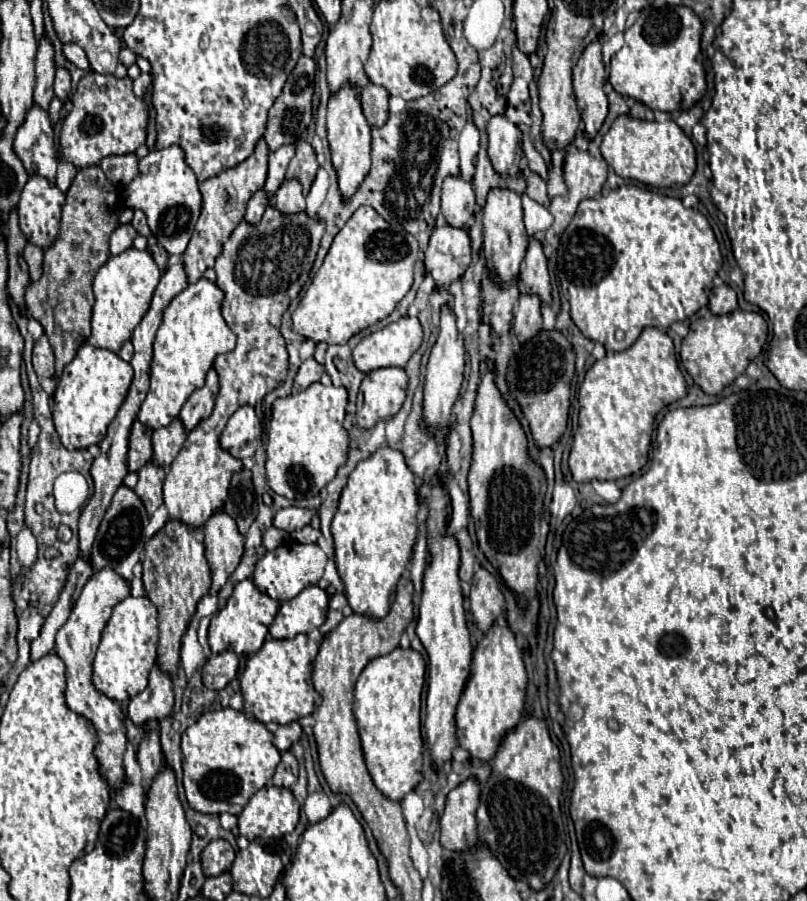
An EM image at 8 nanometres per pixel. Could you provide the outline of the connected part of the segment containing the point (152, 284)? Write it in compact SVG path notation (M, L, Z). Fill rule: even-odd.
M127 248L125 252L111 256L105 266L99 268L95 280L93 280L93 294L95 294L95 306L93 306L93 318L91 318L91 336L87 342L95 348L107 348L111 352L119 352L123 342L127 342L139 324L139 320L145 316L153 290L157 288L161 278L161 272L153 260L153 256L147 250Z

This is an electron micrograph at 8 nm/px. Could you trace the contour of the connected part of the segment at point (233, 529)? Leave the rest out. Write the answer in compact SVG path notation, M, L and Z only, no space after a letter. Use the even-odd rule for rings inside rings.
M217 510L205 522L205 556L213 574L211 594L217 594L237 568L243 556L243 544L245 536L239 532L235 520L231 520L227 512Z

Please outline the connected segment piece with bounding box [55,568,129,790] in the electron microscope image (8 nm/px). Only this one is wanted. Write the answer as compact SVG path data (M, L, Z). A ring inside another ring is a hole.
M103 568L103 572L95 572L87 584L81 590L79 600L75 602L67 622L61 626L55 638L55 652L57 656L65 662L67 666L67 690L65 690L65 700L67 706L81 714L83 718L91 720L97 728L99 734L99 744L95 748L95 756L101 766L101 774L105 780L111 784L111 788L119 790L123 784L125 768L123 768L123 752L127 746L127 736L125 736L125 726L123 726L123 712L115 704L115 700L107 698L101 694L93 682L91 682L91 672L93 672L93 658L101 640L101 632L111 618L113 606L117 606L121 600L129 596L129 584L119 576L117 572L111 572L111 568Z

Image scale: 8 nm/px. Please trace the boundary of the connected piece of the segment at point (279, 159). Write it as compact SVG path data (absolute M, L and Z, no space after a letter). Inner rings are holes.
M283 144L283 148L277 148L275 152L271 152L269 156L269 174L267 174L267 182L265 188L267 192L275 194L279 184L285 180L285 172L289 166L289 160L295 154L295 144Z

